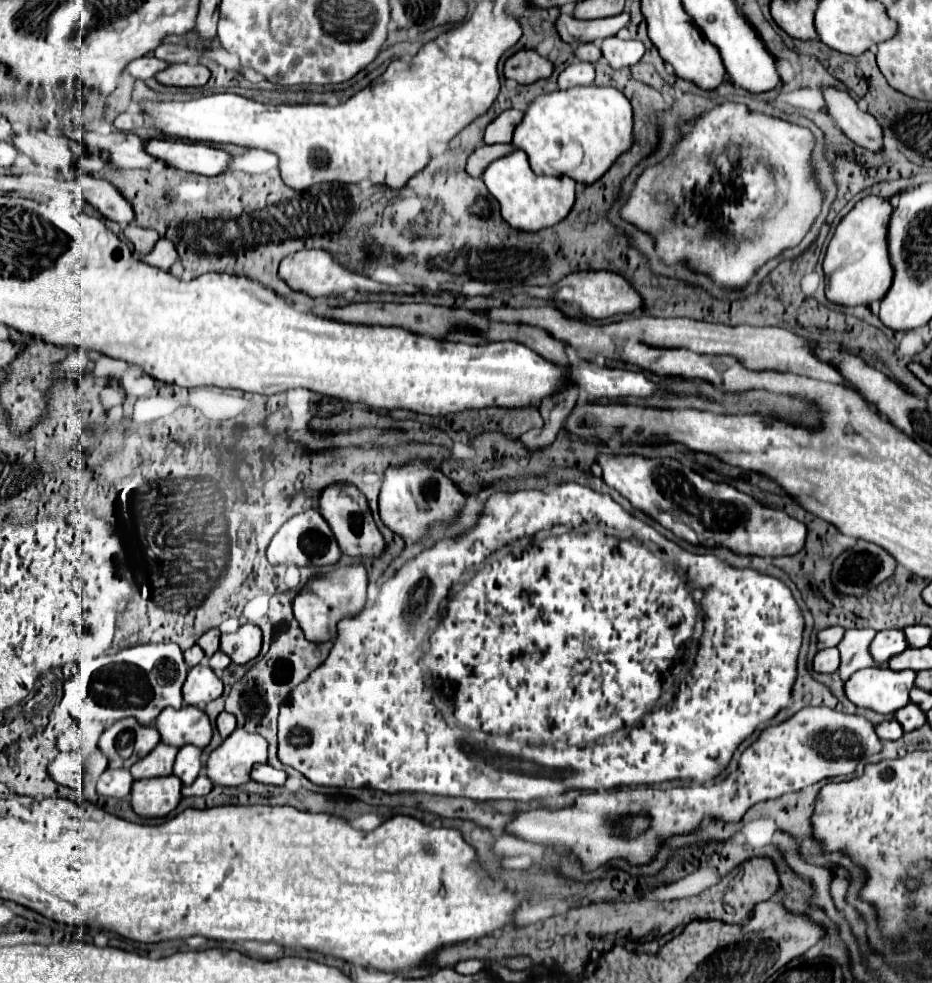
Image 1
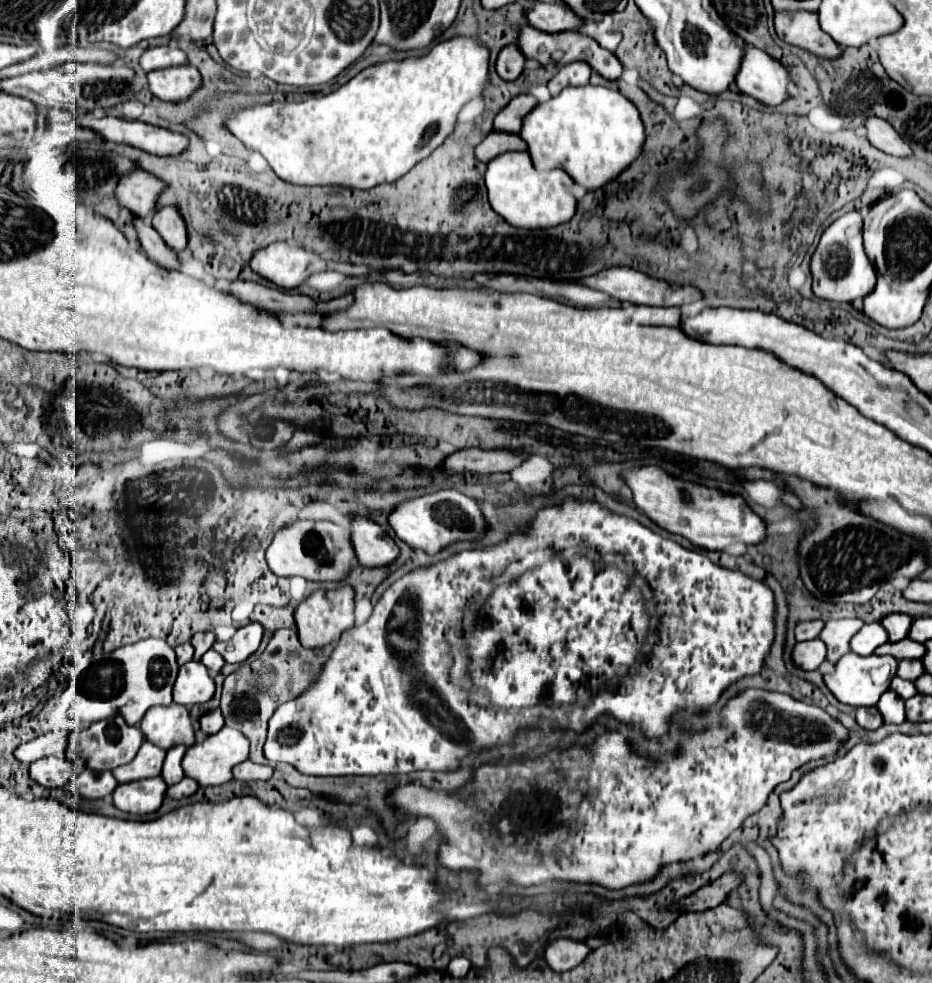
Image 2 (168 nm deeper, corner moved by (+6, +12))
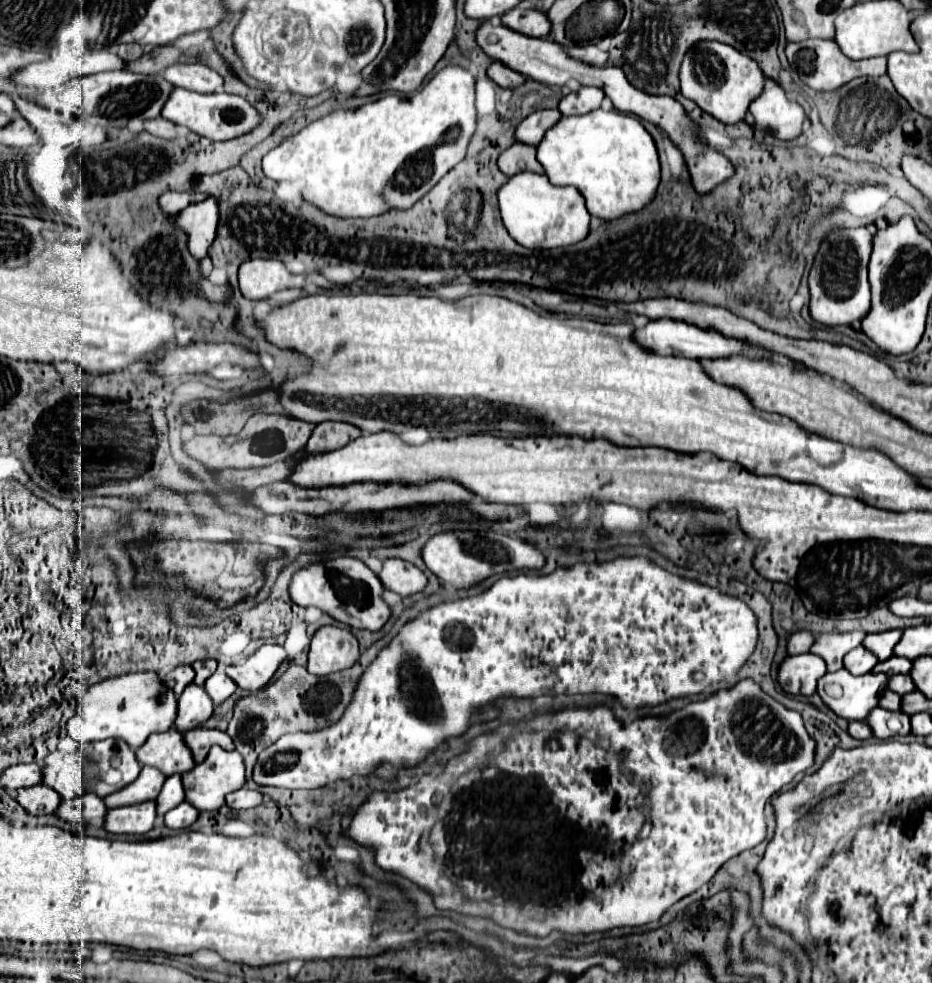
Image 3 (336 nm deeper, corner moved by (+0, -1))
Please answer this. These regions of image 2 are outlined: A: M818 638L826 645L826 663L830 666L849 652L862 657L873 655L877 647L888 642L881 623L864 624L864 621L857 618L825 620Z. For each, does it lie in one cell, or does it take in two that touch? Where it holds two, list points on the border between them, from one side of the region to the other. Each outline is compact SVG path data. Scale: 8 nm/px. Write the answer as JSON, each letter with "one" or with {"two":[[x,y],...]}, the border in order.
{"A":{"two":[[865,624],[849,640],[848,646],[850,651]]}}

